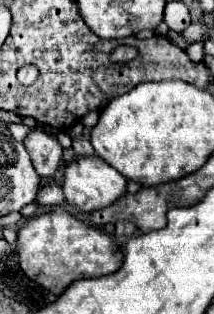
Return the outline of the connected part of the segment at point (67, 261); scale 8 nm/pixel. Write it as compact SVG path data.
M63 207L27 219L17 233L17 257L23 273L55 295L61 295L77 279L111 275L123 265L123 251L109 235L89 227Z

